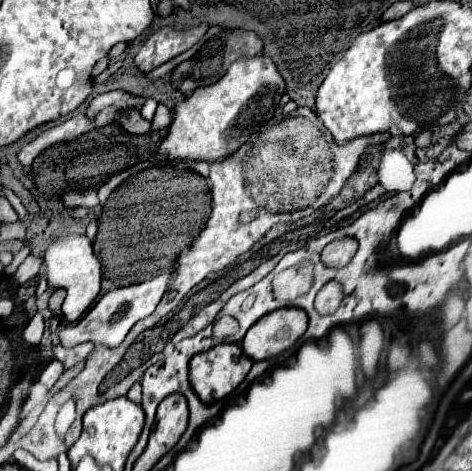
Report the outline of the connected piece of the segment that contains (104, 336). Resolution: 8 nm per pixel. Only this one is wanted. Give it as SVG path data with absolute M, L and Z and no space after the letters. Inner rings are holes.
M162 273L154 279L136 283L136 285L128 285L128 287L118 287L114 291L108 291L106 295L102 295L102 299L98 299L88 311L86 315L70 329L60 329L60 343L64 347L74 347L86 341L92 341L96 345L106 345L106 347L118 347L124 337L128 335L128 331L134 327L136 321L148 317L150 313L154 313L156 305L160 303L164 291L168 289L168 281L170 281L170 273ZM114 321L114 327L112 327Z

